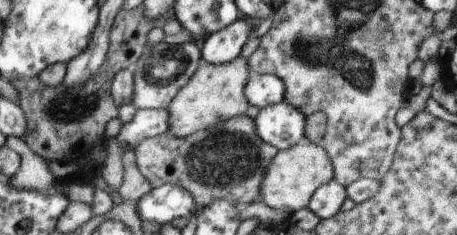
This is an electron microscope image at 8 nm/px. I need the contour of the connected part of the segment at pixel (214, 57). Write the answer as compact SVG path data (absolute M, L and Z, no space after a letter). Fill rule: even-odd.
M238 18L223 30L213 32L202 42L206 62L219 65L235 60L252 34L247 22Z

